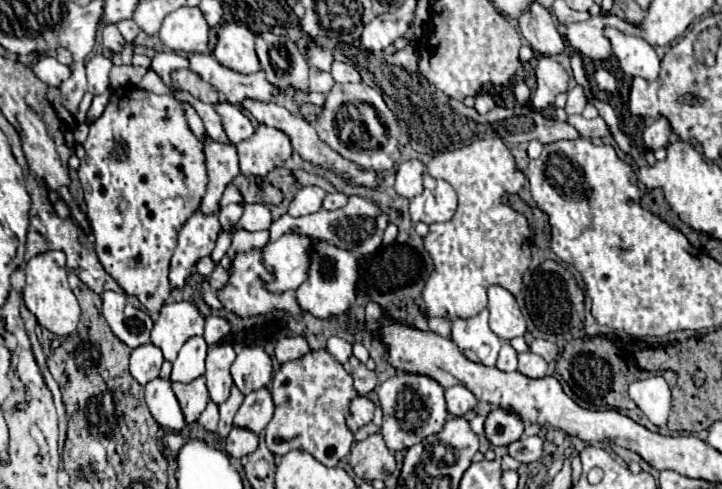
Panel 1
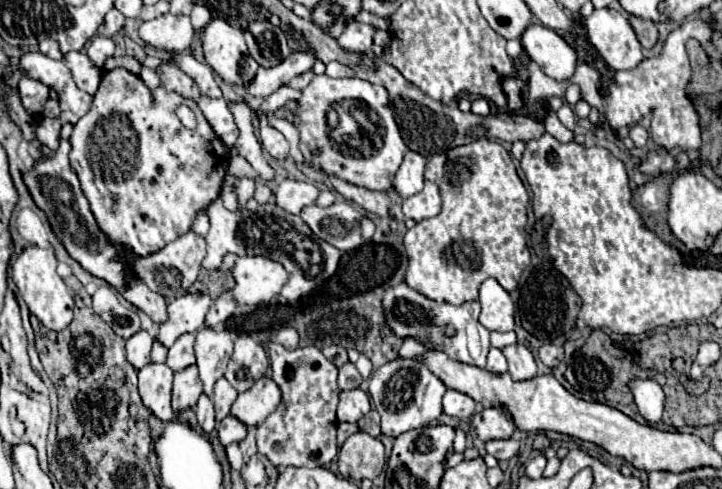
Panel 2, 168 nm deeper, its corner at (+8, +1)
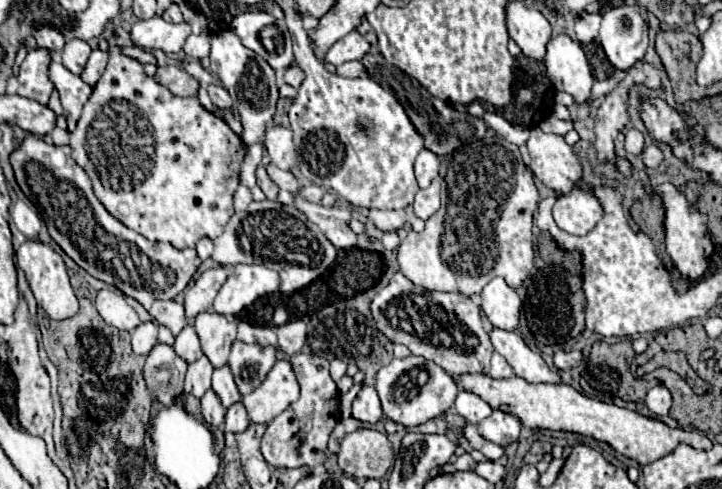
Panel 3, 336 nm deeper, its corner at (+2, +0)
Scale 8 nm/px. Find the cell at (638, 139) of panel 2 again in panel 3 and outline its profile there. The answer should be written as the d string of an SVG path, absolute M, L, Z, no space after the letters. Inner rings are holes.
M629 129L625 133L625 151L633 153L633 155L643 153L643 135L637 129Z

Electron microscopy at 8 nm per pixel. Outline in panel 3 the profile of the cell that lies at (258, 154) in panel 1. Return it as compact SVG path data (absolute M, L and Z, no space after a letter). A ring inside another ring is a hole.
M277 125L271 127L271 129L267 131L265 145L267 145L267 151L269 151L269 155L271 155L271 161L273 161L279 169L291 169L291 167L297 163L297 153L295 153L291 129L277 127Z

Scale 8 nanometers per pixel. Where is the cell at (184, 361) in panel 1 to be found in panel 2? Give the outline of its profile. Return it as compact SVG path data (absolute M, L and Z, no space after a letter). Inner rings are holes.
M183 334L177 338L177 342L169 348L167 356L167 366L173 372L181 372L187 366L195 364L195 354L193 354L193 344L195 344L195 334Z

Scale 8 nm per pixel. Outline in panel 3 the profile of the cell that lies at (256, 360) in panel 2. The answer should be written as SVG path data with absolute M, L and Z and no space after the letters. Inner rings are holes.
M243 341L233 343L229 355L229 367L233 371L241 395L251 393L263 383L263 379L277 361L275 353L277 353L275 347L259 347Z

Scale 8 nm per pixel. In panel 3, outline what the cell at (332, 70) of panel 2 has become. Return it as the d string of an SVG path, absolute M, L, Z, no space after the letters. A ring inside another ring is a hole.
M347 61L337 67L337 73L341 77L367 77L367 71L361 61Z

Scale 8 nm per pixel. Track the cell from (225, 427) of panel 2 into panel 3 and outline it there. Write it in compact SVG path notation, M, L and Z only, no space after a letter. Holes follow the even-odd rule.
M233 403L229 409L227 409L227 415L225 415L225 431L231 431L231 433L241 433L249 427L249 415L247 415L247 409L243 407L243 403Z

